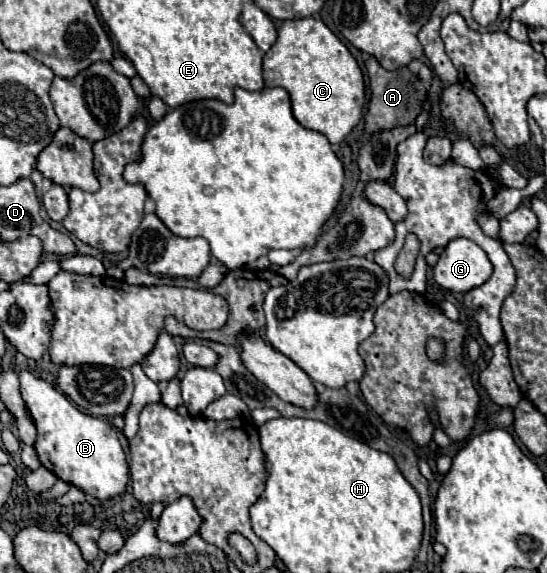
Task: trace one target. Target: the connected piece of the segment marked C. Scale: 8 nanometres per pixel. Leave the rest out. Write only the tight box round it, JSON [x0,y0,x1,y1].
[262,20,366,144]

